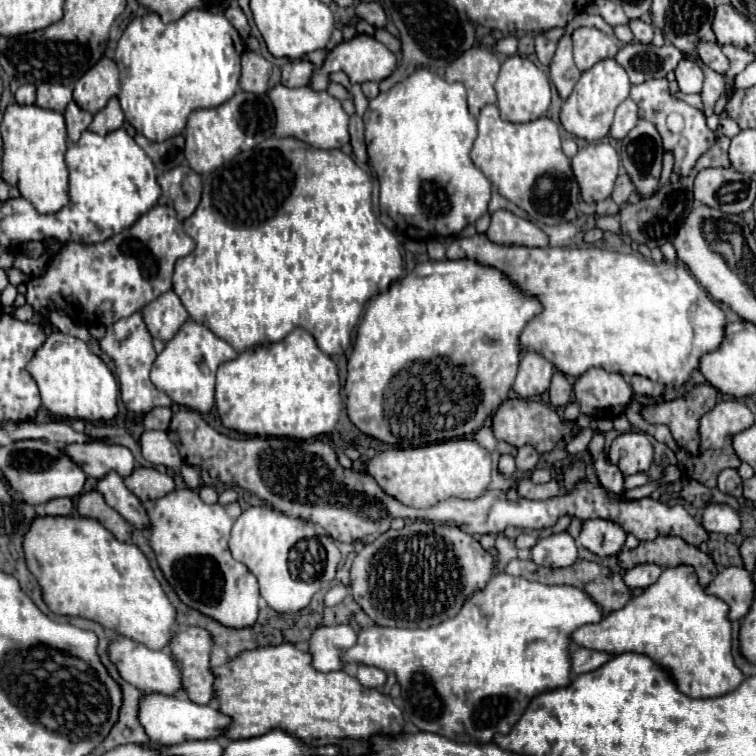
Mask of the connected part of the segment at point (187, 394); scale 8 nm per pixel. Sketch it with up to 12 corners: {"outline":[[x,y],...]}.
{"outline":[[186,320],[154,360],[150,380],[172,402],[214,406],[228,342]]}

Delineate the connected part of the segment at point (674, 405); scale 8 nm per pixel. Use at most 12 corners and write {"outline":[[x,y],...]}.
{"outline":[[700,384],[682,398],[642,408],[666,424],[678,446],[698,452],[698,420],[716,404],[716,388]]}

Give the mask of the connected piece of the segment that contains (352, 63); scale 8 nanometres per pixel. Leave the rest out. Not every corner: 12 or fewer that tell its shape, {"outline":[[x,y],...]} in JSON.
{"outline":[[358,34],[330,50],[312,72],[310,88],[326,90],[332,72],[352,84],[384,80],[396,56]]}

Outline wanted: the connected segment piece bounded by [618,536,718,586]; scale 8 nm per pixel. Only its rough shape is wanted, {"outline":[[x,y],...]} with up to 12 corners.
{"outline":[[658,536],[624,548],[624,570],[644,562],[660,568],[688,564],[700,586],[708,586],[718,568],[708,554],[676,536]]}

